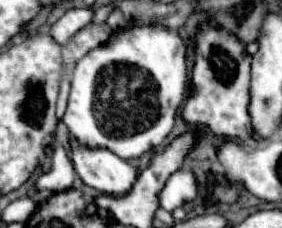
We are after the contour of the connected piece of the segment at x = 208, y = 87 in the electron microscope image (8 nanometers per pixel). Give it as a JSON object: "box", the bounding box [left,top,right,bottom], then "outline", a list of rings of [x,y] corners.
{"box":[182,24,258,146],"outline":[[[204,24],[198,30],[196,64],[192,72],[192,94],[182,110],[182,116],[192,126],[206,126],[214,134],[240,138],[248,146],[258,142],[252,138],[252,120],[248,114],[250,106],[250,62],[246,46],[236,38],[216,38],[216,30],[208,30]]]}

